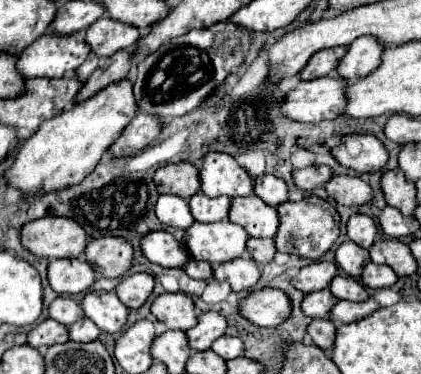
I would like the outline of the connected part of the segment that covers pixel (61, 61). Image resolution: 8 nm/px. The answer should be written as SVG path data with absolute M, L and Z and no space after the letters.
M45 33L17 57L17 71L23 79L65 77L71 75L89 55L89 45L75 39L75 35L57 37Z

